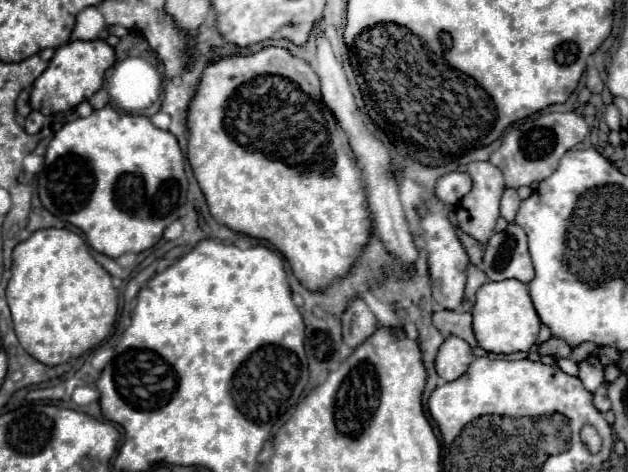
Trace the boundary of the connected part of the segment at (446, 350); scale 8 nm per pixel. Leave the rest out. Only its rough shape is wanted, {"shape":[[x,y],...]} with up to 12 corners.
{"shape":[[457,336],[439,348],[435,370],[445,382],[465,374],[473,348]]}

